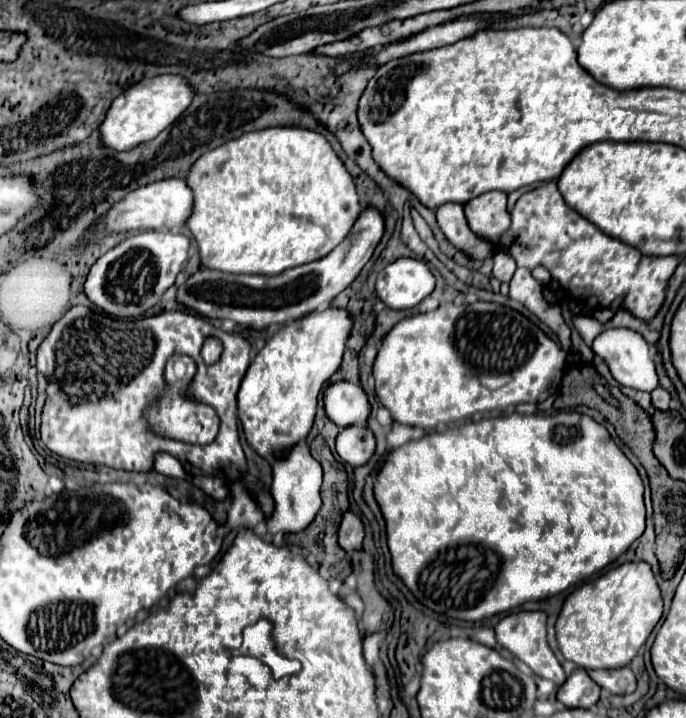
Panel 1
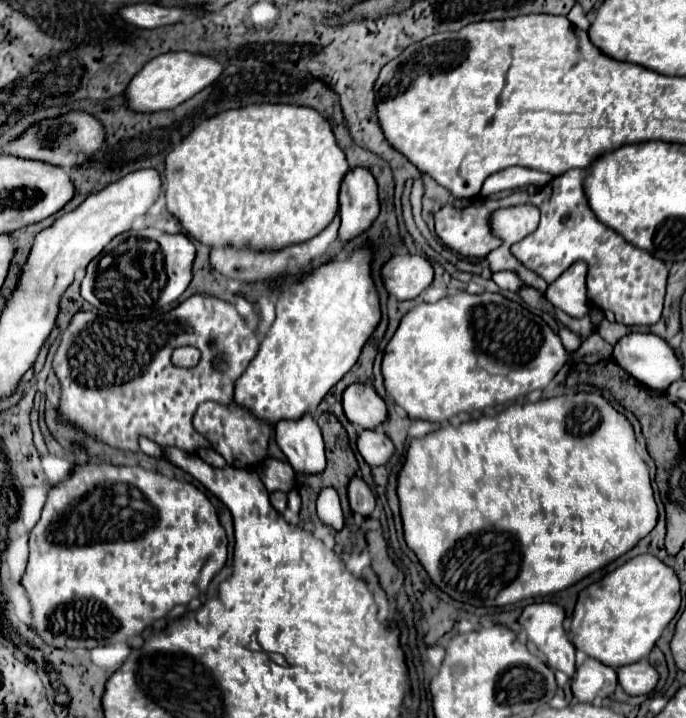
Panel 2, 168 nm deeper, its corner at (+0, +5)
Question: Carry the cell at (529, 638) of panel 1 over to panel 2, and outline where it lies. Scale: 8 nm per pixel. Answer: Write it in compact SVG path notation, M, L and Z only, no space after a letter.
M542 602L526 606L520 616L520 624L526 628L528 640L546 654L548 664L554 670L562 670L568 676L574 676L576 648L566 636L564 618L564 608L560 608L558 604Z

